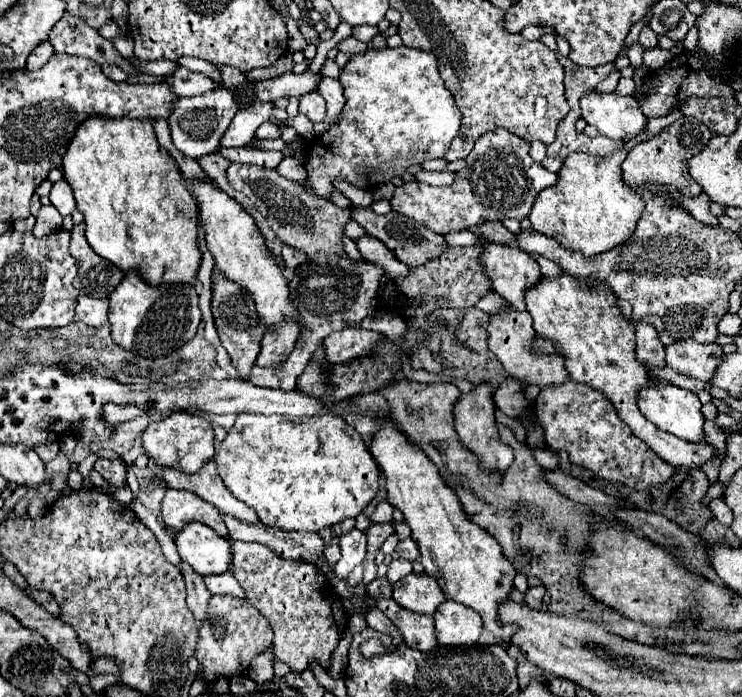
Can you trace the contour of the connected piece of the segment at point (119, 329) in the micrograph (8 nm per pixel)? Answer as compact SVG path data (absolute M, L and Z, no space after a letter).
M129 272L109 296L111 338L121 348L143 358L161 358L173 354L197 332L201 318L197 302L199 298L193 286L175 284L153 288L145 284L137 272Z

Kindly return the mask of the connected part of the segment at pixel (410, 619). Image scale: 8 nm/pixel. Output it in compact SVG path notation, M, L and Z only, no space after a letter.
M381 600L377 608L399 628L407 646L421 652L439 648L439 642L433 632L435 630L433 616L423 616L423 614L403 610L395 600Z

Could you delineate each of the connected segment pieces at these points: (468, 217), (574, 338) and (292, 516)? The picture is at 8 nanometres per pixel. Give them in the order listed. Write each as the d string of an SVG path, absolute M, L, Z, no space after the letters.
M499 128L495 132L487 132L475 142L471 154L467 156L467 166L457 172L451 186L437 188L421 182L405 182L395 190L391 208L441 236L469 230L471 226L481 226L489 220L503 222L507 218L527 218L539 192L559 180L557 174L545 170L529 156L529 148L529 142L523 142L523 138L511 134L509 130Z
M563 274L557 280L543 278L535 288L527 290L525 296L527 312L533 316L533 330L539 338L549 340L565 356L565 366L571 380L587 384L602 392L609 402L613 402L619 418L661 456L673 466L699 468L705 460L715 454L713 446L685 442L669 432L659 430L639 412L639 390L647 386L647 370L635 358L635 328L631 322L621 318L619 308L615 306L615 296L609 290L593 290L587 284Z
M239 414L237 416L237 422L235 426L227 432L225 440L221 442L221 448L215 456L215 462L217 462L217 470L219 470L219 476L221 480L225 482L227 490L239 498L241 502L245 502L247 506L251 506L257 516L261 518L261 522L265 526L271 526L271 528L279 528L279 530L303 530L303 532L319 532L323 528L331 528L347 518L357 518L371 502L373 498L377 496L379 492L379 466L377 462L373 460L373 456L369 454L367 446L363 444L363 438L355 432L355 428L351 428L343 418L335 416L335 414L319 414L315 418L283 418L281 414L273 414L273 416L265 416L265 414Z

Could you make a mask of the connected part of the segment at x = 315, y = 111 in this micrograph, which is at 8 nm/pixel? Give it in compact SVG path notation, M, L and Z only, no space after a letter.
M315 92L315 94L305 94L299 102L299 112L305 114L313 124L323 122L325 118L325 100Z

